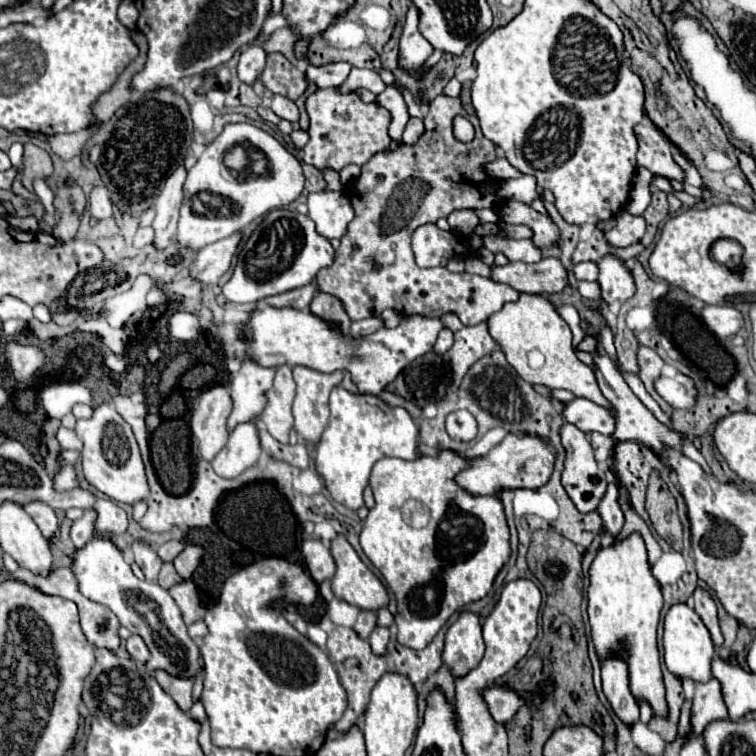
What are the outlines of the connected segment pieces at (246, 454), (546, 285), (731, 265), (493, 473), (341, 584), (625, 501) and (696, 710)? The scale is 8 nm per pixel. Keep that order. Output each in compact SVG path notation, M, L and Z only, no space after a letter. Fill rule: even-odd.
M242 423L230 433L226 447L214 457L212 469L224 479L236 479L258 461L260 451L262 447L258 441L256 425Z
M540 259L538 263L508 263L504 267L494 265L490 279L506 283L520 293L558 293L568 285L568 273L564 265L554 259Z
M718 239L712 245L712 257L718 263L726 265L728 269L738 271L740 269L740 259L742 259L742 245L732 241L732 239Z
M508 433L486 455L470 459L470 465L462 469L454 481L470 495L500 495L504 489L538 489L546 485L554 471L554 453L548 451L544 439L536 435L516 437Z
M342 535L332 541L332 557L336 561L332 591L338 599L362 611L378 611L388 605L386 587L364 565L364 561Z
M612 465L612 473L614 473L616 483L618 483L618 503L622 503L622 511L626 511L626 509L630 509L630 493L628 493L628 489L618 481L618 475L616 475L614 465Z
M714 677L708 683L698 683L696 695L692 699L692 717L690 717L692 727L690 727L690 733L686 735L686 741L698 737L710 721L726 719L726 717L728 717L728 711L722 699L720 683Z

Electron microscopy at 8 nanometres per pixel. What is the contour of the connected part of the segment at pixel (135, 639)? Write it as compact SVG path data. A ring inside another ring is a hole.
M132 635L128 641L126 641L126 651L130 653L130 657L136 661L136 663L146 663L150 659L150 651L146 647L146 643L138 637L138 635Z

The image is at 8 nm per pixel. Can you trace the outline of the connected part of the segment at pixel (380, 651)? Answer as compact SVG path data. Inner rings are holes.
M376 627L368 639L374 655L386 655L388 653L388 641L390 641L390 631L386 627Z

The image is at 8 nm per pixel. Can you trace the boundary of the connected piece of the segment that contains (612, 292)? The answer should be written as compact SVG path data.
M612 255L598 261L598 283L602 289L602 301L626 301L634 295L636 285L632 273L624 267L624 263Z

